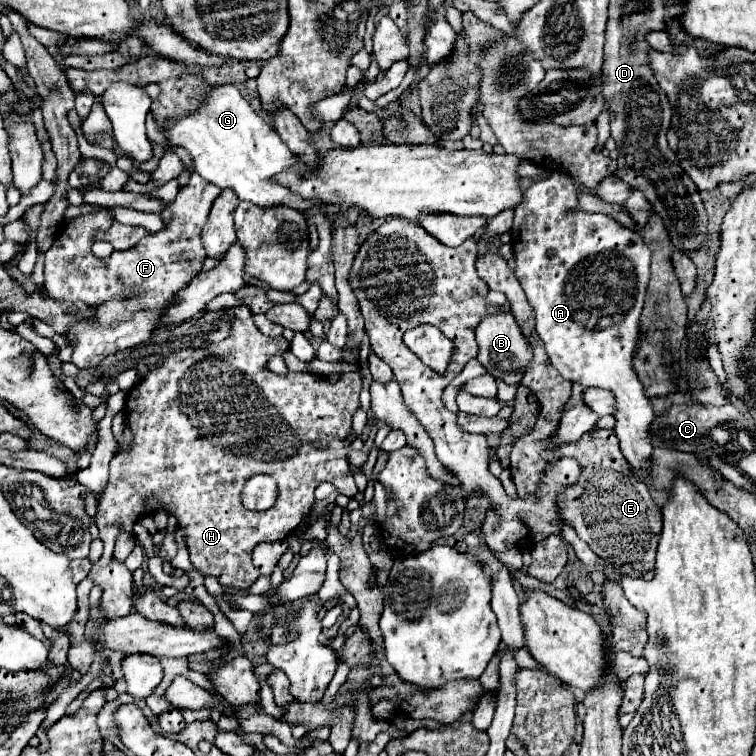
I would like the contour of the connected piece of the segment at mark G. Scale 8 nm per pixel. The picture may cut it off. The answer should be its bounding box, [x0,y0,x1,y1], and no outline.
[164,86,322,214]

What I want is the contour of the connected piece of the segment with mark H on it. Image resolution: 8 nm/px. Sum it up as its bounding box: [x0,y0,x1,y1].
[90,306,360,620]

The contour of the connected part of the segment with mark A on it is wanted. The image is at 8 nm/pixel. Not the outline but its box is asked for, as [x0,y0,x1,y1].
[512,172,656,470]

